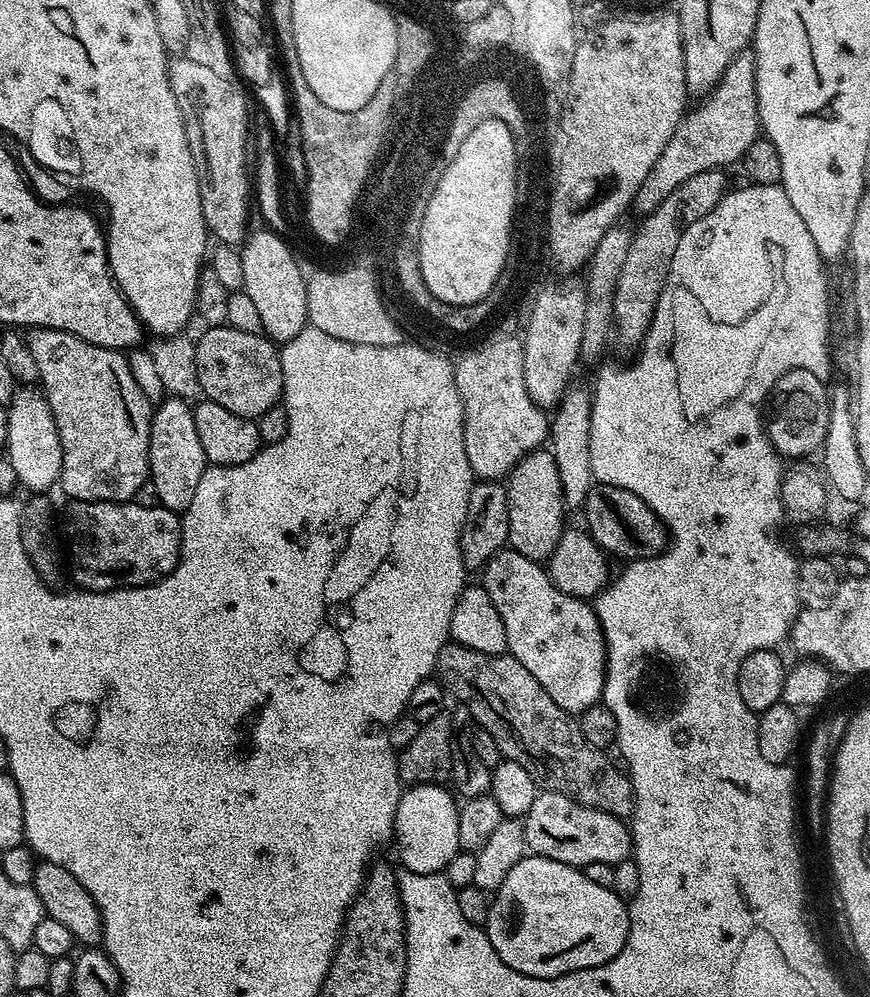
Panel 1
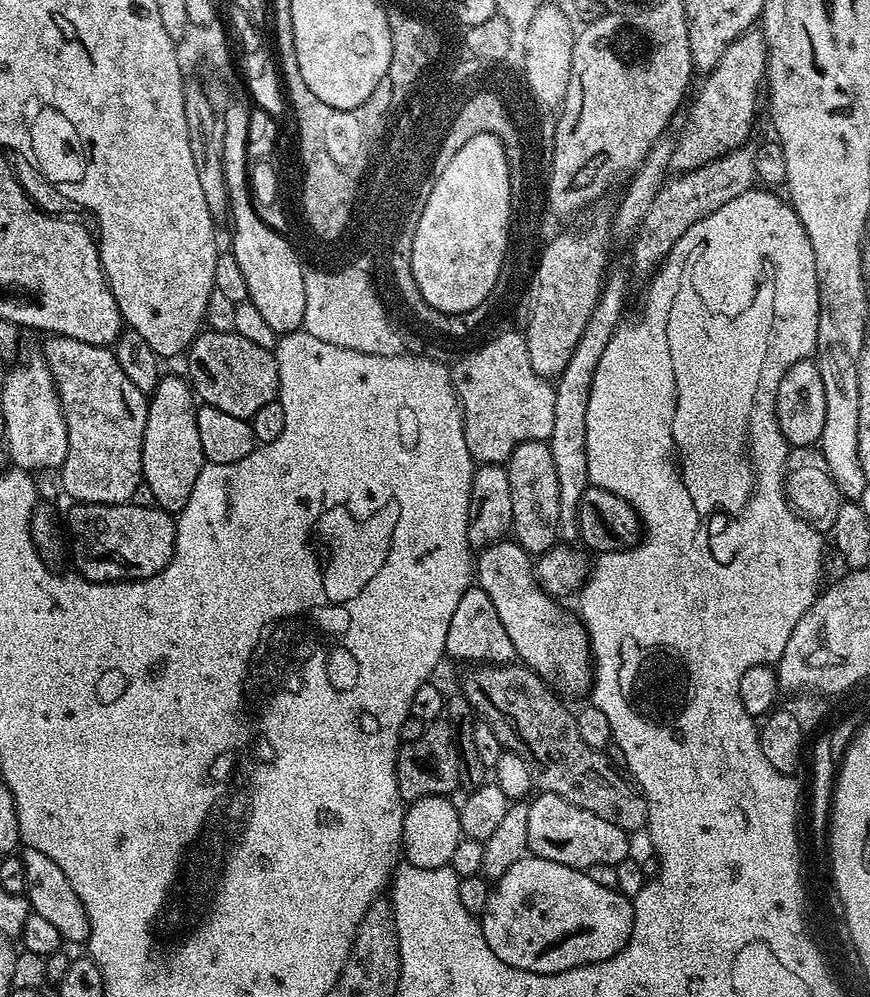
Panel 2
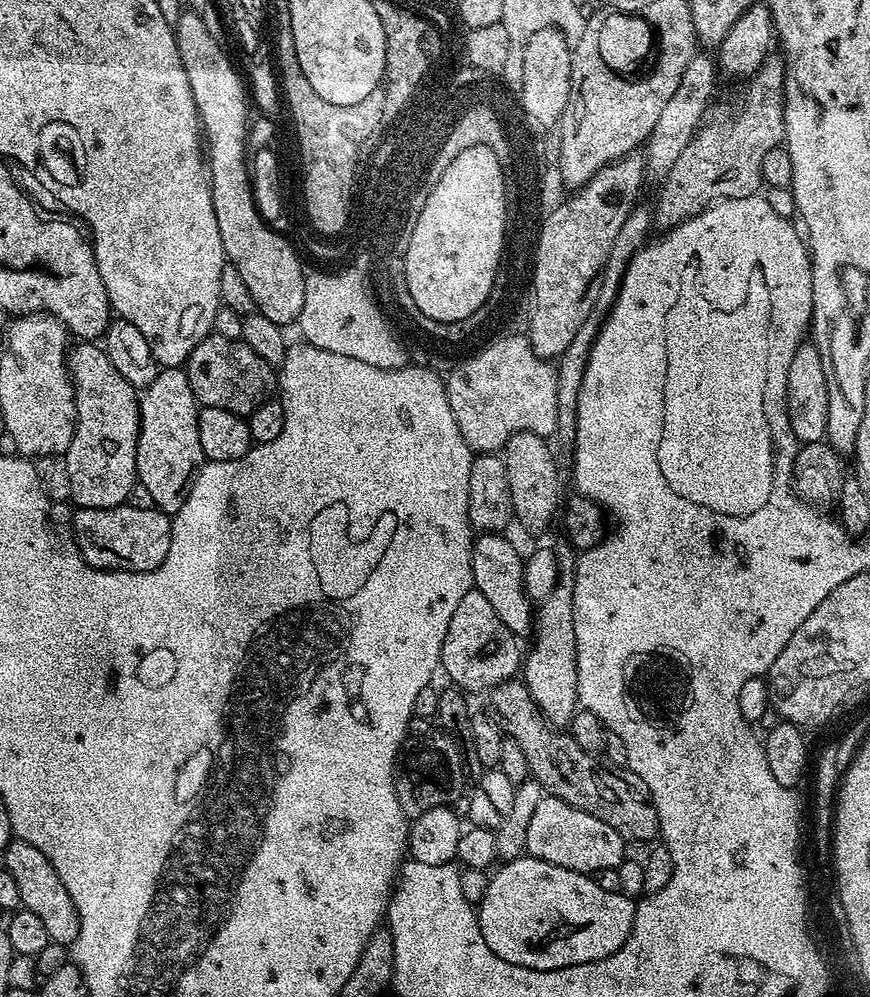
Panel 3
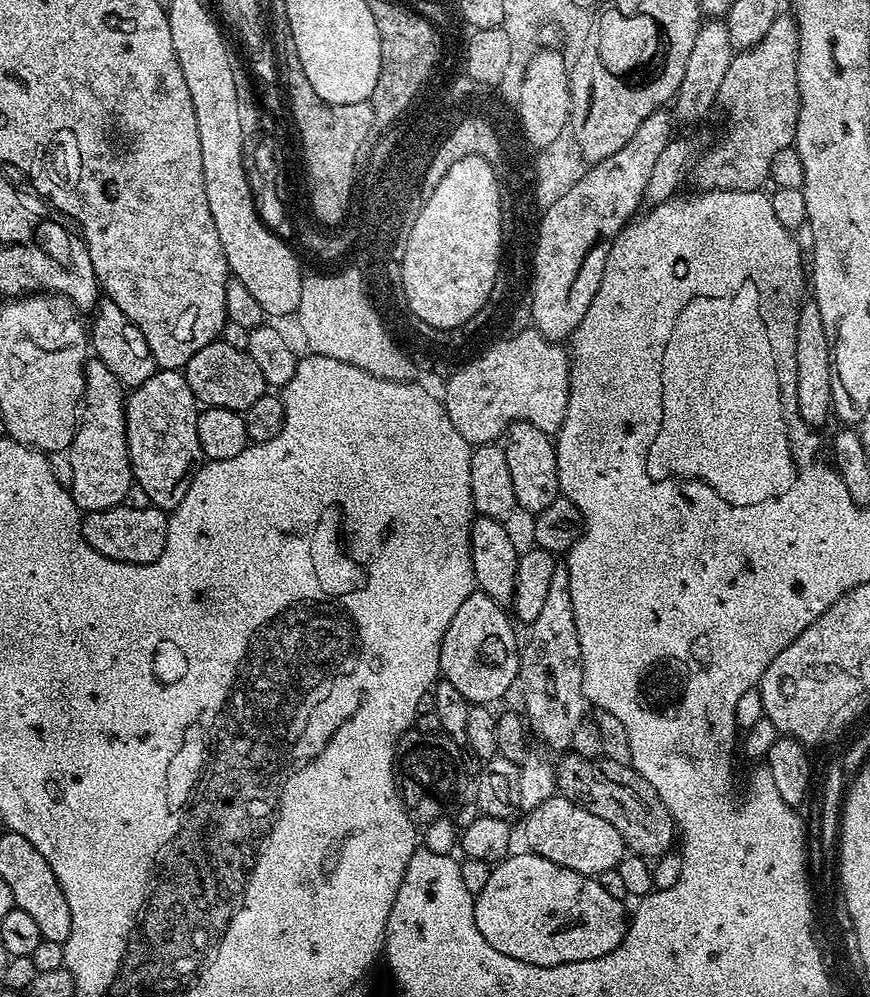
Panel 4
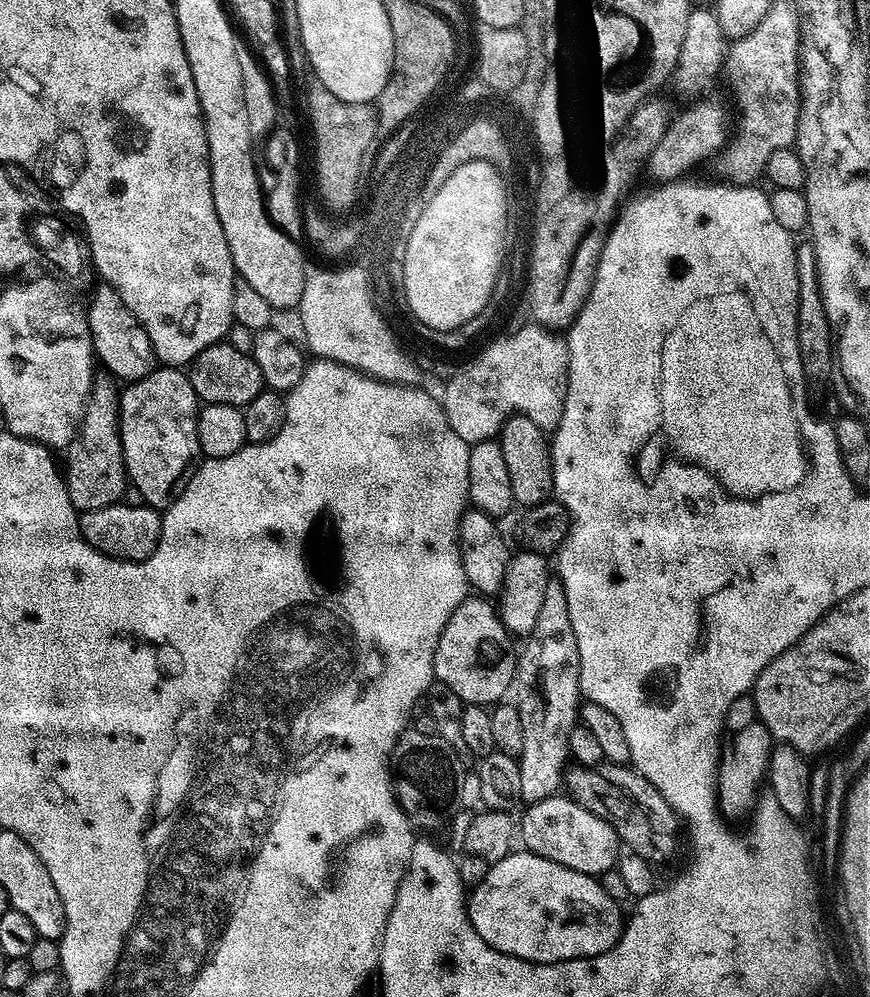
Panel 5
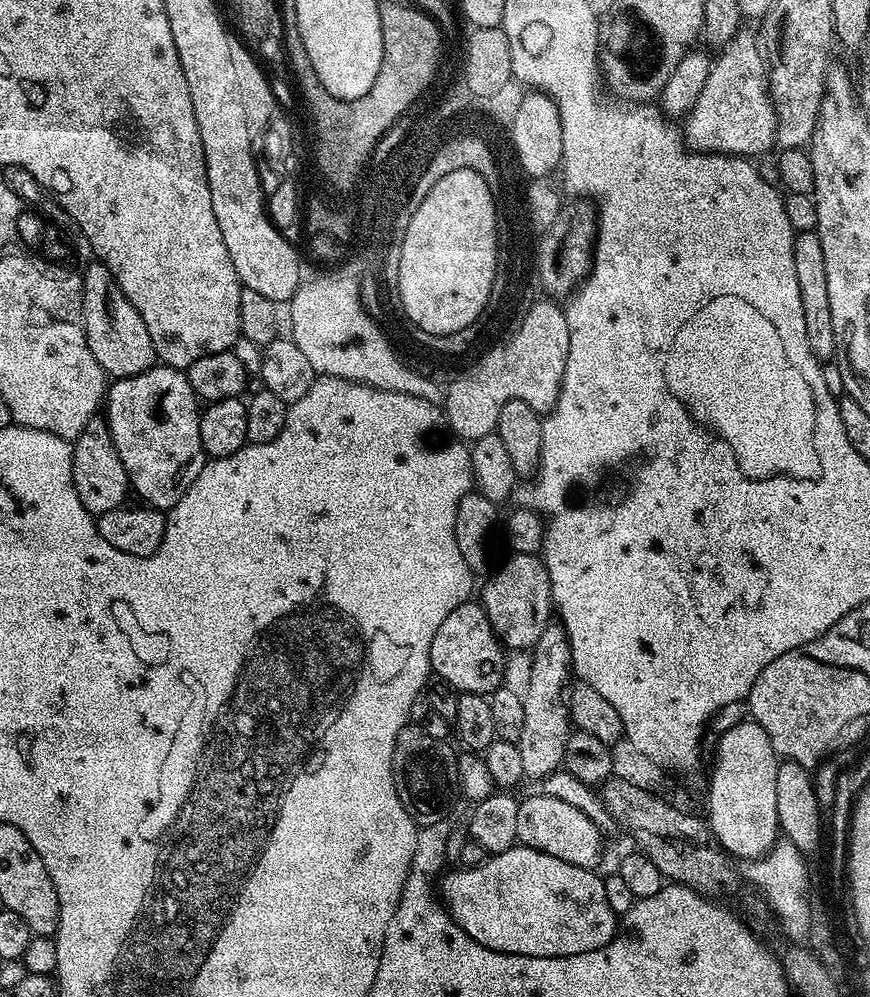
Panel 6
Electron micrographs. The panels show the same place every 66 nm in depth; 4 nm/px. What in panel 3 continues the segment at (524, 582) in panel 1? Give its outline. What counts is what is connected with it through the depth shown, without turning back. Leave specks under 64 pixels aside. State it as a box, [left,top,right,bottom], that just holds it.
[472,532,534,634]

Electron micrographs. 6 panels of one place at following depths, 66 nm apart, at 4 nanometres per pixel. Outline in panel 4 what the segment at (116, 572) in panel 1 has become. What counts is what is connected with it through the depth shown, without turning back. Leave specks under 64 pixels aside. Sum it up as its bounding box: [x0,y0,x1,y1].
[80,506,169,564]

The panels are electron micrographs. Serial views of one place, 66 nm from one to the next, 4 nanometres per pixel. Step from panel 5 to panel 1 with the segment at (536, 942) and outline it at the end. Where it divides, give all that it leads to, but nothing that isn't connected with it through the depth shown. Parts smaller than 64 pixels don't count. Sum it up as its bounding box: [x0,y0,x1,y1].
[486,854,628,980]

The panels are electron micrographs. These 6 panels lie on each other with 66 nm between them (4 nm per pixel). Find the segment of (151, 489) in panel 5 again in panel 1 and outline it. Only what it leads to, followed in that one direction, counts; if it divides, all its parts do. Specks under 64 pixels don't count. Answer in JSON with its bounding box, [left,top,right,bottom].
[148,398,209,514]

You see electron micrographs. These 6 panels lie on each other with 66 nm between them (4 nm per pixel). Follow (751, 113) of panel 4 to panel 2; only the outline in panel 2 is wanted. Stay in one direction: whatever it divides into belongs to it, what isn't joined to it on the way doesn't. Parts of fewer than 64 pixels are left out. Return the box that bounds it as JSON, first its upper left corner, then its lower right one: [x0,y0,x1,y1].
[630,146,757,277]

